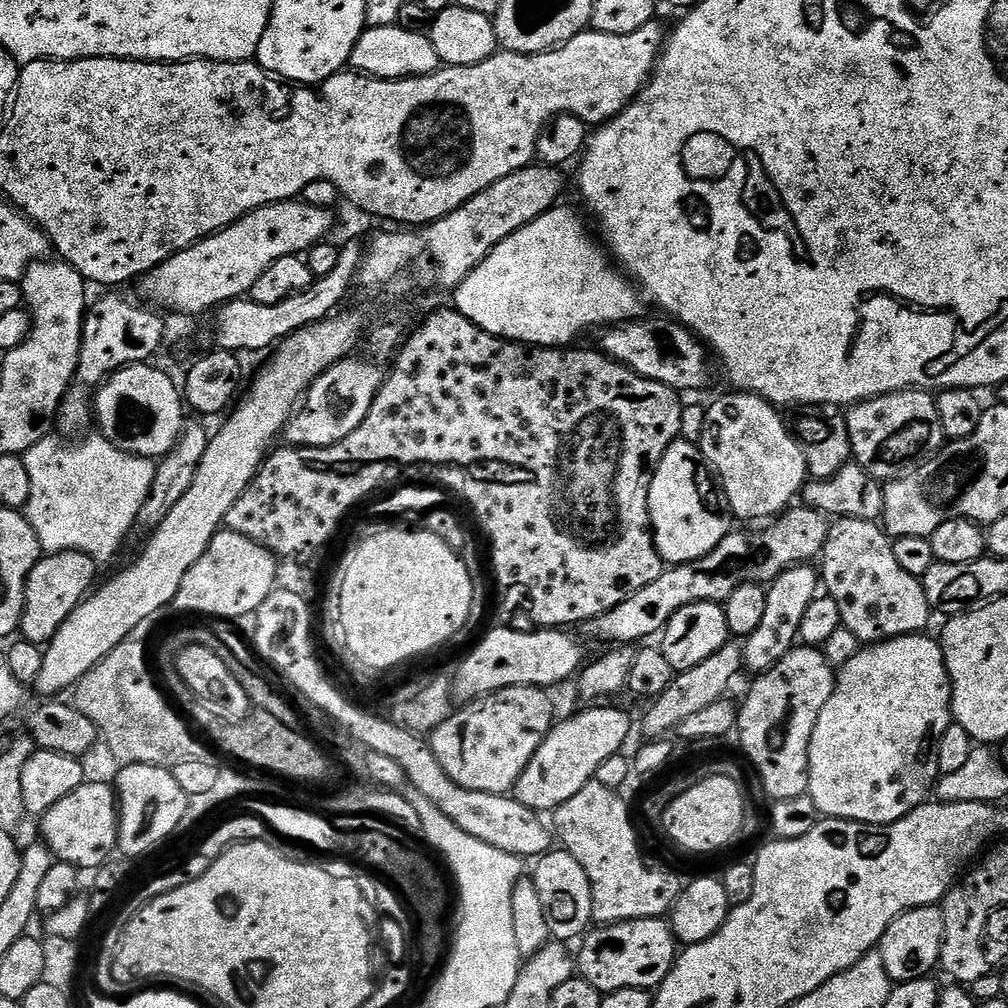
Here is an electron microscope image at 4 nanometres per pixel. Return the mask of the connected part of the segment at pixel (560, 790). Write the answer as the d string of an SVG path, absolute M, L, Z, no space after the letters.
M600 706L585 707L588 708L585 712L580 712L577 716L562 721L561 724L560 721L553 723L548 737L542 742L542 746L538 746L534 758L530 758L526 770L522 770L516 783L514 795L518 802L522 802L522 806L534 810L537 814L555 813L556 808L562 806L562 802L570 802L570 798L574 798L574 794L578 794L582 786L593 783L598 766L602 766L606 758L621 755L623 748L620 747L627 742L628 735L632 732L631 718L620 708L596 707Z

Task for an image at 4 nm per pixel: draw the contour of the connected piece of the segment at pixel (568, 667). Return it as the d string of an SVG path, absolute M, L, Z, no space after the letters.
M496 628L480 640L480 645L460 664L454 675L454 696L461 705L479 700L503 688L532 684L535 688L551 689L551 684L560 684L581 671L585 663L581 641L575 635L567 636L564 630L528 630Z

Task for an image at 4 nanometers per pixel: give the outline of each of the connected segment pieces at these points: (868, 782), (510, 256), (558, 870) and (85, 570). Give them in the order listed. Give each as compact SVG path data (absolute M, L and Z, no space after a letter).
M913 634L911 636L896 636L893 640L881 640L871 646L861 647L860 652L850 662L842 665L838 672L836 689L826 702L822 714L818 714L818 722L814 726L814 734L810 738L808 751L808 790L814 806L818 806L821 817L834 820L857 820L860 824L889 824L898 822L906 814L910 814L919 804L925 803L933 791L938 779L938 754L936 743L942 738L952 718L952 683L946 670L944 651L939 643L932 640L928 634Z
M557 206L543 212L534 222L510 234L510 238L498 242L498 246L490 250L485 260L454 289L456 311L483 332L537 348L568 346L575 341L572 339L579 332L584 332L587 328L596 327L598 330L637 319L643 313L640 311L645 304L637 285L619 267L607 268L604 265L605 249L601 241L593 236L568 208Z
M549 850L535 864L536 873L531 873L530 879L536 883L538 898L542 898L542 910L552 936L560 942L572 942L575 936L583 937L593 923L592 891L586 870L578 866L578 858L563 850Z
M85 552L41 555L34 570L30 570L30 578L26 582L26 602L19 635L32 644L47 645L62 626L62 622L66 622L66 618L70 618L72 611L84 601L85 596L93 591L97 583L96 568L97 561Z

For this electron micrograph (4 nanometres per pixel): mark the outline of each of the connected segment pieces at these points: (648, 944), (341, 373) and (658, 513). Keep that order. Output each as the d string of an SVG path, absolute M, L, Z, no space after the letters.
M646 918L645 920L627 920L617 924L596 926L583 937L580 952L578 948L578 972L590 986L594 986L601 994L607 994L623 988L646 988L655 990L670 974L676 965L678 941L672 932L671 923L664 918Z
M345 358L339 360L327 372L322 373L309 386L302 400L302 407L288 421L286 429L287 443L297 448L325 448L345 440L370 414L370 406L384 385L385 369L380 369L371 359L356 360Z
M677 438L662 454L650 482L648 513L652 519L652 541L660 559L668 566L689 564L710 554L728 536L730 509L704 453L693 441Z

